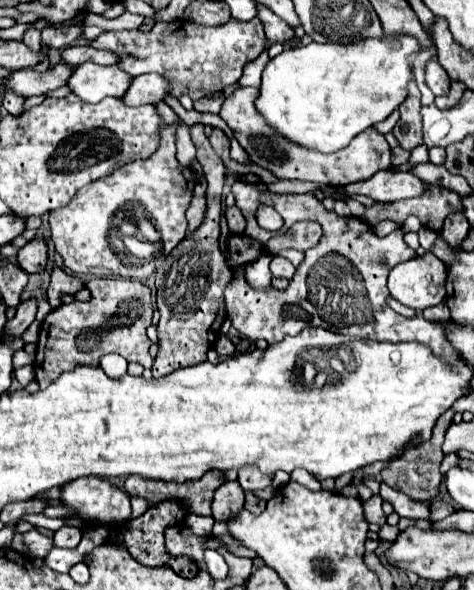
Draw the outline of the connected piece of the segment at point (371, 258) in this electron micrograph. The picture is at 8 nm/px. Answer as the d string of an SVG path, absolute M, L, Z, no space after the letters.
M235 182L233 194L237 206L241 208L247 228L245 234L253 240L265 244L277 232L267 232L259 228L255 220L255 210L259 204L273 206L283 216L281 232L285 232L297 218L315 220L323 226L323 236L317 246L305 252L305 260L301 262L299 270L295 272L293 280L285 290L275 290L273 286L265 290L255 290L247 284L243 276L233 278L233 282L225 288L225 308L227 316L235 330L239 330L247 340L255 342L259 338L275 344L281 340L283 334L299 334L307 326L321 326L325 330L337 334L349 334L359 338L371 340L389 340L389 342L421 342L431 350L439 352L439 356L455 356L455 348L443 340L443 328L439 324L427 322L423 318L405 318L393 312L385 298L387 292L387 276L393 266L406 262L416 256L416 251L403 242L403 232L393 230L385 238L375 236L375 232L359 222L357 218L343 218L335 212L323 208L323 204L311 194L261 194L255 184Z

